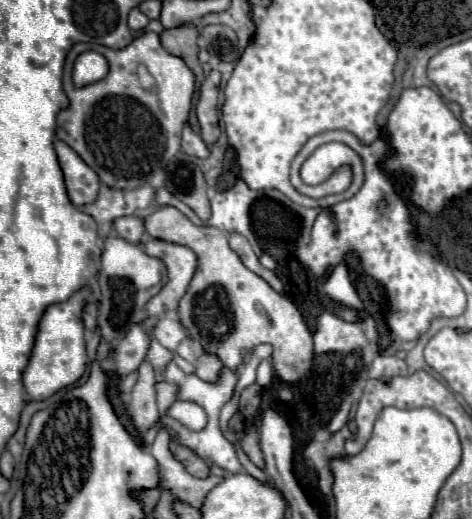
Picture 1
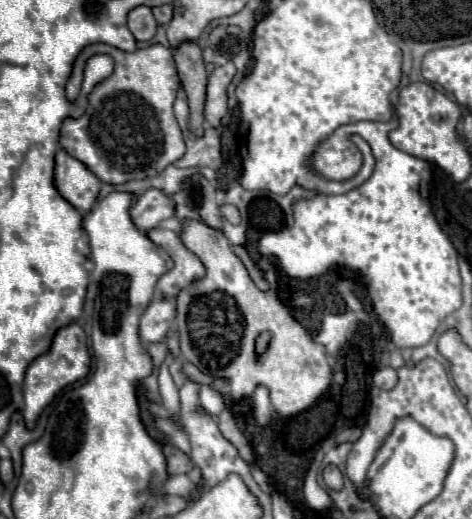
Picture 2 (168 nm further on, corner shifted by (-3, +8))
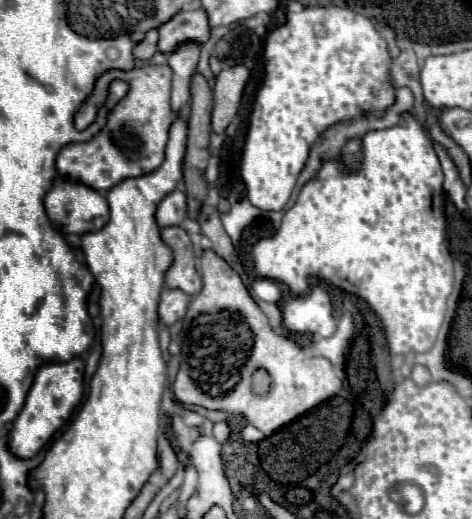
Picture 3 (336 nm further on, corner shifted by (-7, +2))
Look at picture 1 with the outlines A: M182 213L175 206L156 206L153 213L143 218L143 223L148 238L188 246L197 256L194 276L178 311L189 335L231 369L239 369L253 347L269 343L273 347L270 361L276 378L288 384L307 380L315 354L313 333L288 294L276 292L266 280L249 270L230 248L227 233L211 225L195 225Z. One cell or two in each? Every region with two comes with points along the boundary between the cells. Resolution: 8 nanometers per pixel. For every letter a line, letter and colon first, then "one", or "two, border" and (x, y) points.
A: one

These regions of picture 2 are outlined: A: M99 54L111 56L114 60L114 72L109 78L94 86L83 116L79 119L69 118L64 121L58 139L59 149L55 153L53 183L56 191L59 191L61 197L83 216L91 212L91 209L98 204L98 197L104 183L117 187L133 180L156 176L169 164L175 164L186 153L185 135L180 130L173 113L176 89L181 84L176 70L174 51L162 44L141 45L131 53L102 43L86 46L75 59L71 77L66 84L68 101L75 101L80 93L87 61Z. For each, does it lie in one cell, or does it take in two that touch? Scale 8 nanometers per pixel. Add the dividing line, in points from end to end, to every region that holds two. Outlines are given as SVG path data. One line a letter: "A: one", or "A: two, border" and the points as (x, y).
A: two, border (59, 148), (78, 159), (102, 184)

